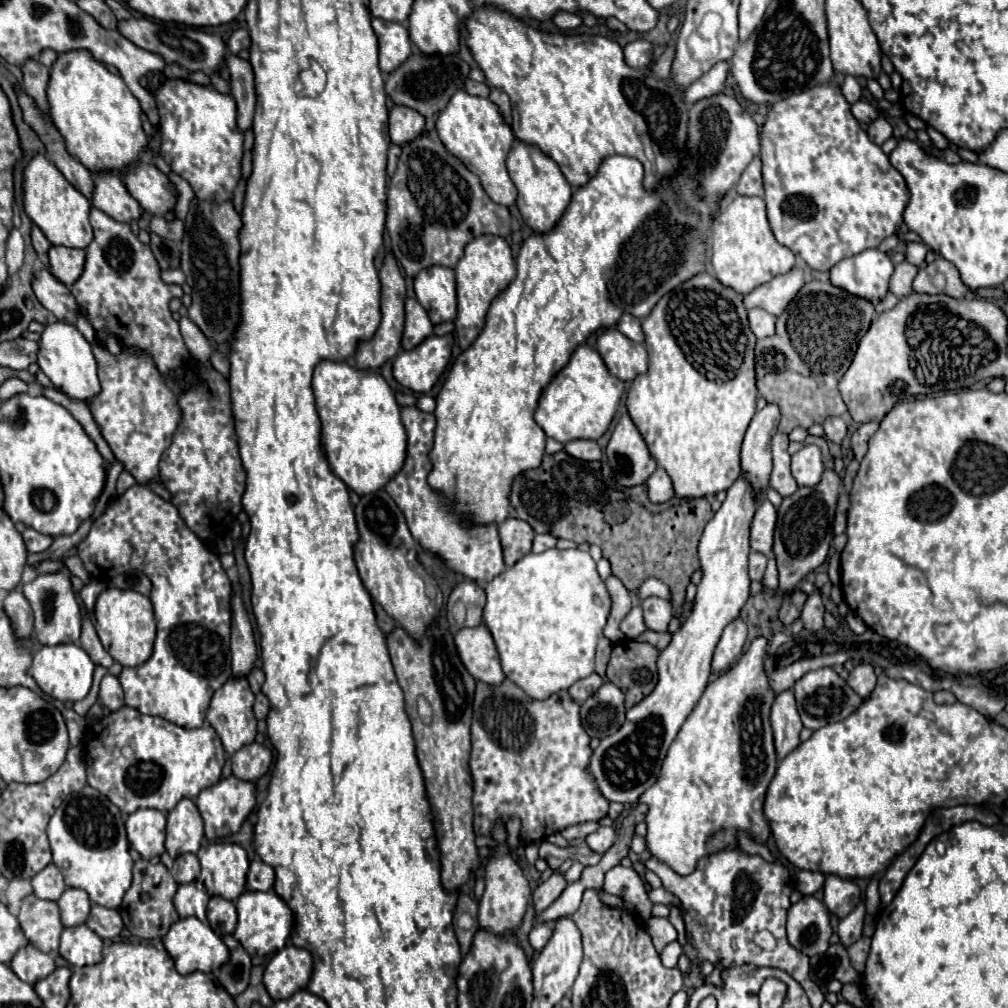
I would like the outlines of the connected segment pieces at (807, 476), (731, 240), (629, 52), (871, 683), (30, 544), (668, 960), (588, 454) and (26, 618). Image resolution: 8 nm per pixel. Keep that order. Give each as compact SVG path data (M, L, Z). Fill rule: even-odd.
M816 445L802 447L792 455L792 475L800 487L816 487L820 483L824 465L820 457L820 449Z
M734 195L720 207L712 223L710 251L712 271L716 279L720 279L720 283L732 287L740 295L750 293L754 287L768 283L776 275L788 273L796 265L794 253L774 239L766 217L766 205L760 197Z
M636 39L624 47L626 63L634 69L644 69L652 59L652 43L644 39Z
M868 663L856 665L856 667L850 671L850 675L848 675L848 685L850 685L862 699L866 699L866 697L872 693L872 687L876 687L876 675L874 675L872 665L868 665Z
M30 527L22 533L22 537L24 537L26 549L28 549L30 553L46 551L46 549L52 545L52 537L50 537L50 535L42 535L42 533L38 533L38 531L30 529Z
M674 941L674 943L670 943L670 945L664 947L664 951L662 951L660 957L662 957L664 967L678 967L680 955L682 955L682 947L680 947L678 941Z
M586 439L566 443L564 451L568 451L568 455L572 455L574 459L584 459L584 461L598 461L602 457L602 451L596 445L596 441L586 441Z
M14 589L8 593L8 597L4 599L4 611L12 621L14 635L22 641L30 641L32 633L34 633L32 609L30 609L30 605L20 589Z

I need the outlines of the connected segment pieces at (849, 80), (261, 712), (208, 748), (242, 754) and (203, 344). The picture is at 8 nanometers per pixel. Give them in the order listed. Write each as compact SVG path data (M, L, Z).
M848 75L848 77L844 79L842 95L844 95L844 99L846 99L848 103L856 103L856 101L860 101L860 97L862 97L862 89L860 89L860 85L858 85L858 81L856 81L854 77Z
M258 693L256 695L256 701L254 701L254 715L256 715L256 719L266 719L268 709L270 709L270 703L268 703L266 695L264 693Z
M126 705L120 707L120 711L112 711L98 723L90 725L82 745L86 753L88 785L106 795L126 815L146 807L168 813L182 797L196 799L196 795L204 791L204 787L212 787L212 783L220 781L220 773L226 761L224 747L210 725L202 725L198 729L184 729L174 723L168 723L162 717L144 715L134 707Z
M250 743L244 745L240 751L236 751L230 757L230 761L232 761L232 775L254 783L256 779L268 773L272 763L272 753L260 743Z
M182 317L180 331L184 335L186 349L192 353L192 357L196 357L198 361L208 361L210 353L212 353L212 345L210 345L208 337L200 331L200 327L196 323L192 323L188 317Z

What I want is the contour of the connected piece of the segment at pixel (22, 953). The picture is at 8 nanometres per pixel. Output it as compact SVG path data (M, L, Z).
M30 943L14 955L10 967L28 985L34 985L36 981L48 977L56 969L52 955L42 953L40 949L32 947Z

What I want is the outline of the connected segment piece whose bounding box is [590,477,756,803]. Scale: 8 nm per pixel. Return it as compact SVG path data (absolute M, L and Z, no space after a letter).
M738 477L736 483L726 491L726 501L716 511L712 521L706 525L704 535L700 539L698 559L700 559L700 567L702 567L702 581L698 585L698 593L696 593L694 607L692 607L690 615L680 625L680 629L672 635L670 645L658 657L658 685L656 685L656 689L646 699L642 699L638 705L634 705L632 709L626 711L624 725L614 735L602 739L602 743L598 745L598 749L592 755L590 773L598 781L598 787L608 801L634 803L648 787L654 785L670 743L674 741L684 719L688 717L688 713L692 711L692 707L700 699L702 691L706 689L708 679L710 679L710 661L712 661L714 647L716 647L724 627L740 615L740 609L748 601L748 593L750 593L750 577L748 577L750 539L748 539L748 531L752 525L754 511L756 511L754 495L752 495L750 487L746 485L746 481L742 477Z

